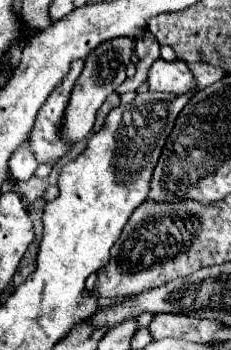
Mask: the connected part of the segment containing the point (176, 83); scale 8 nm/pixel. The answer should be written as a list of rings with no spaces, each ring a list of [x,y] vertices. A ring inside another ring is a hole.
[[[155,60],[149,74],[147,84],[151,92],[171,92],[171,94],[183,94],[195,86],[195,78],[187,70],[187,66],[181,60]]]

